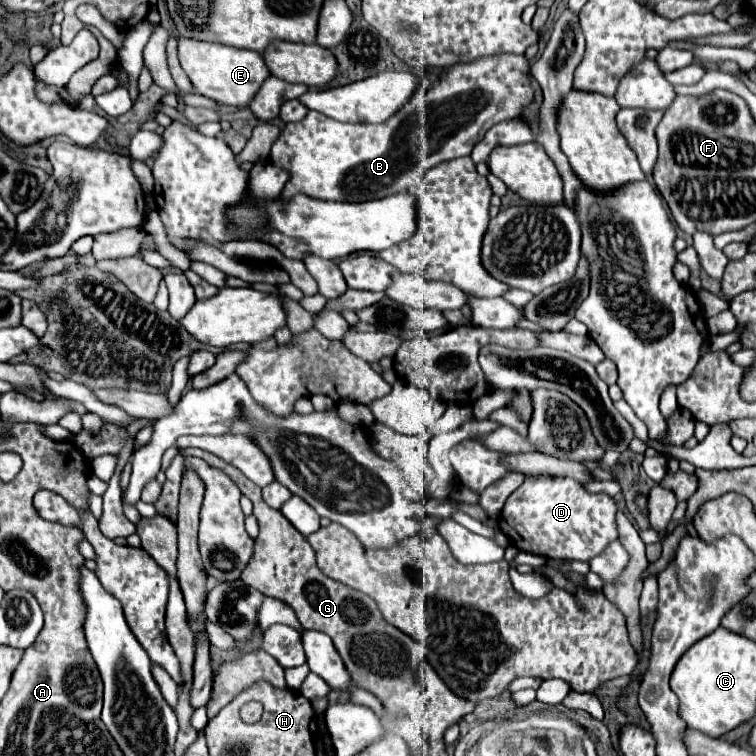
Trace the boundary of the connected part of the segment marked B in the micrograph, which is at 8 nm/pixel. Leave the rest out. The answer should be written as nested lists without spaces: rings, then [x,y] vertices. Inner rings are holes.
[[[503,54],[485,56],[473,62],[459,62],[439,76],[439,84],[435,84],[435,88],[417,88],[411,96],[411,102],[407,102],[409,106],[403,106],[399,112],[395,112],[395,116],[391,116],[391,120],[385,120],[383,124],[345,124],[309,110],[301,122],[287,124],[283,128],[283,134],[271,148],[269,160],[291,172],[291,180],[281,192],[283,198],[291,198],[301,192],[319,200],[377,200],[415,186],[429,168],[441,164],[443,160],[469,156],[473,146],[491,126],[521,116],[523,108],[533,102],[533,96],[527,56]]]

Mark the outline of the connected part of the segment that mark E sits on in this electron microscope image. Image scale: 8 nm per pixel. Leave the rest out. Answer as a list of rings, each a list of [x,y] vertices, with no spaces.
[[[179,38],[179,62],[197,94],[229,106],[247,106],[269,76],[261,54],[203,40]]]

